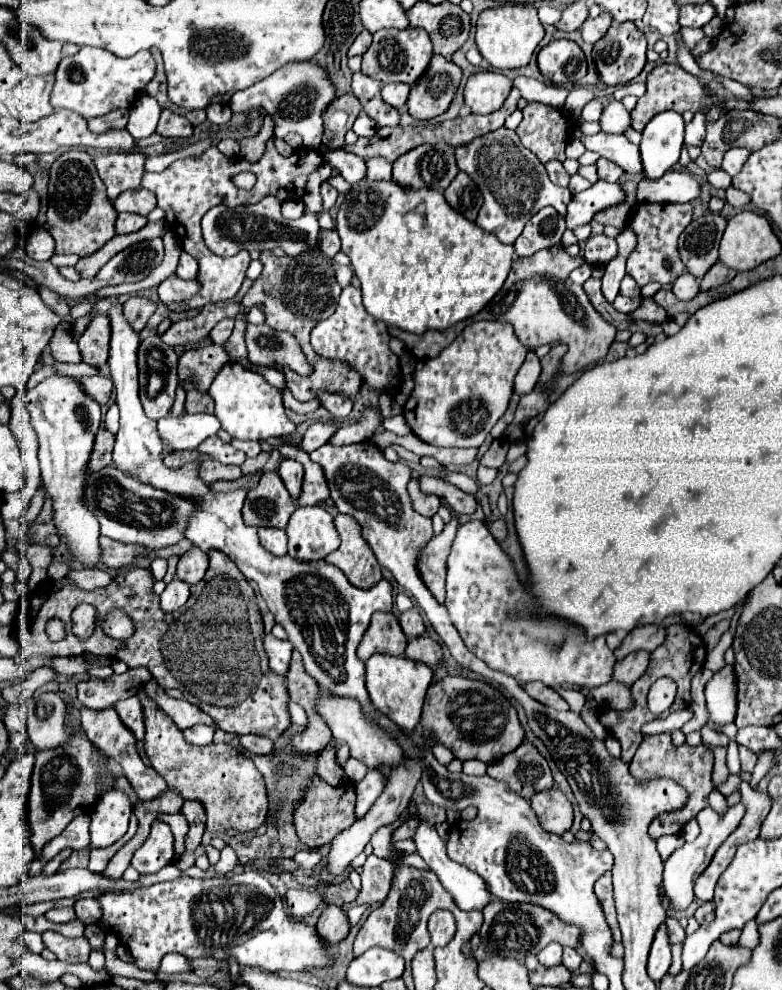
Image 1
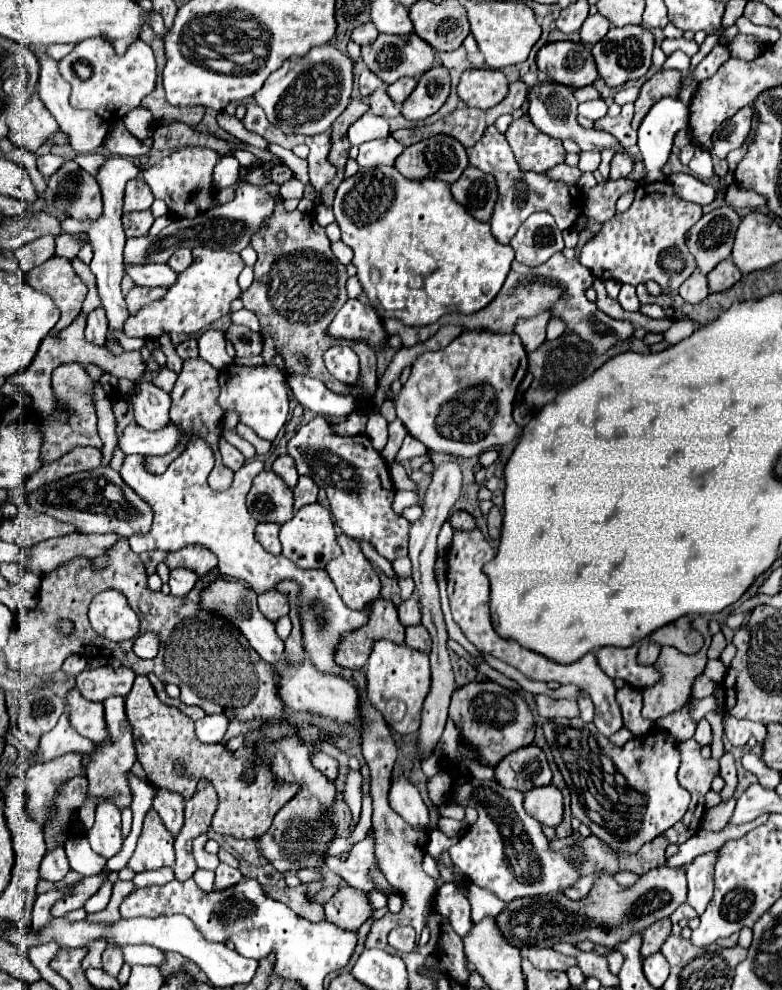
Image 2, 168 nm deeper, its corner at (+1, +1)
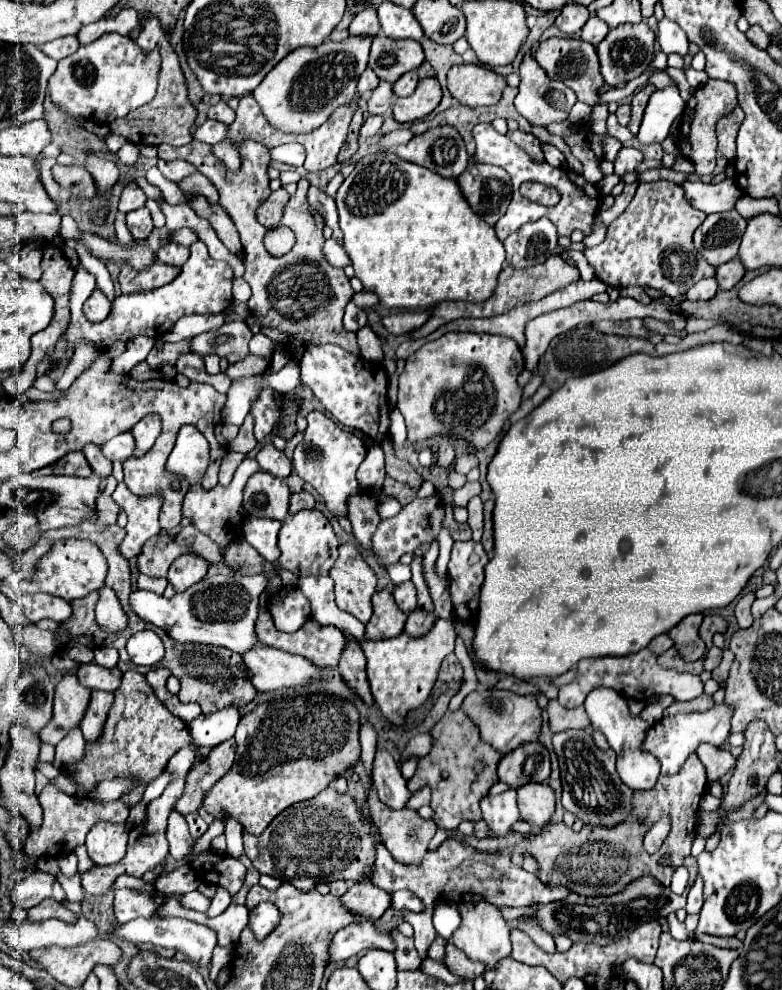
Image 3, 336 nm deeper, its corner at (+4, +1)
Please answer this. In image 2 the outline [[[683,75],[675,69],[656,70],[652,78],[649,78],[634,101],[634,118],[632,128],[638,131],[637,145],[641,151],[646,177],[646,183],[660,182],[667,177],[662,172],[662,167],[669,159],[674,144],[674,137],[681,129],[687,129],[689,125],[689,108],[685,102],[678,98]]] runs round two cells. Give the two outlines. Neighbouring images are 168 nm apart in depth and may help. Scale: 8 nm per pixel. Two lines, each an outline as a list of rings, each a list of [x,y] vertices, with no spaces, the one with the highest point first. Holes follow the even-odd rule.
[[[675,69],[656,70],[652,78],[649,78],[641,89],[639,89],[637,99],[634,101],[634,118],[632,119],[632,128],[638,131],[643,118],[651,109],[653,104],[664,98],[678,97],[683,75]]]
[[[669,97],[660,98],[655,104],[651,107],[643,121],[641,122],[638,129],[638,140],[637,145],[641,151],[646,177],[646,183],[655,183],[660,182],[667,177],[662,172],[662,167],[666,164],[669,159],[669,155],[672,152],[671,148],[674,144],[674,137],[677,132],[681,129],[687,129],[689,125],[689,108],[685,102],[681,101],[678,97]]]

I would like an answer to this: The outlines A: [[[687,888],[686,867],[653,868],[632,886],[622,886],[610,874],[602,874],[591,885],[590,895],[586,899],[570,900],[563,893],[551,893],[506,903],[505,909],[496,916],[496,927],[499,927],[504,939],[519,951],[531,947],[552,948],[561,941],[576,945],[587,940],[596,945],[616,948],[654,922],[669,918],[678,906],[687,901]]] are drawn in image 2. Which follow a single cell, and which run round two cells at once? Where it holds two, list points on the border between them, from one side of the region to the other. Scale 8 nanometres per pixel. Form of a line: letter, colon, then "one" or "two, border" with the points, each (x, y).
A: one

